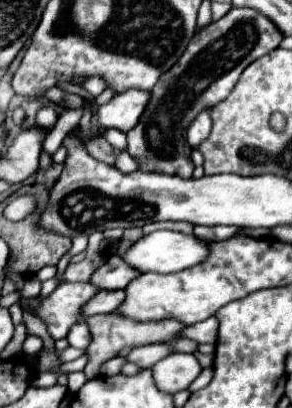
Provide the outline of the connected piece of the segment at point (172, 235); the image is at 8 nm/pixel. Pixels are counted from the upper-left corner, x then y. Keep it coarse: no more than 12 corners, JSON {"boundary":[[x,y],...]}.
{"boundary":[[154,231],[124,255],[144,273],[176,273],[202,263],[210,243]]}

